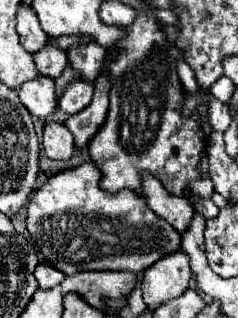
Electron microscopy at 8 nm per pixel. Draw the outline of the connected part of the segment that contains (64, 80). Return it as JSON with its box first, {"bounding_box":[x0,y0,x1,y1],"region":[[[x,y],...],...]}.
{"bounding_box":[55,65,83,99],"region":[[[67,65],[65,67],[65,71],[55,79],[55,89],[57,89],[57,99],[61,97],[61,93],[63,93],[63,89],[69,85],[69,83],[73,83],[73,81],[79,81],[79,79],[83,79],[81,75],[77,75],[77,71],[73,71],[73,67],[71,65]]]}

